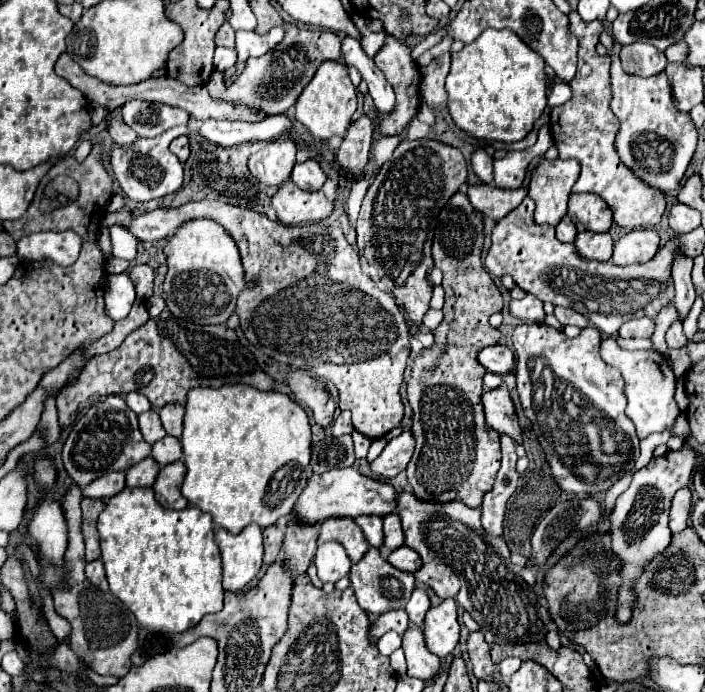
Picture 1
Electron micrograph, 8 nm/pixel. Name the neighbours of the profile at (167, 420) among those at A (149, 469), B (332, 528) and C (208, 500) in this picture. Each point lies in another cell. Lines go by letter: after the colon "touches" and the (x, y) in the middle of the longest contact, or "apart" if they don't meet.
A: apart
B: apart
C: touches (182, 421)

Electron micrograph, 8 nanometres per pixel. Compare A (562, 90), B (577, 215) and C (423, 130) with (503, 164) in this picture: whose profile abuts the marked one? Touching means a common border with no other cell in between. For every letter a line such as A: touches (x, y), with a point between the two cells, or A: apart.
A: apart
B: apart
C: apart

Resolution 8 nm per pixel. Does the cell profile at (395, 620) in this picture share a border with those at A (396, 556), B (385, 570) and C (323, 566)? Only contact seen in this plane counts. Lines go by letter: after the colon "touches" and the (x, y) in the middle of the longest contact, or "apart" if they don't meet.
A: apart
B: touches (391, 610)
C: apart

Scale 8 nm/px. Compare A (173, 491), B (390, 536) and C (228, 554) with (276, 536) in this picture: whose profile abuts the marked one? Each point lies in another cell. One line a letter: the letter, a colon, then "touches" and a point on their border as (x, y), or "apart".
A: apart
B: apart
C: touches (263, 542)

